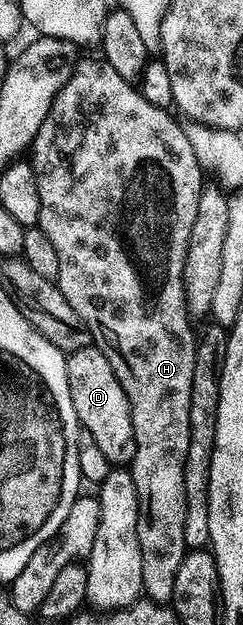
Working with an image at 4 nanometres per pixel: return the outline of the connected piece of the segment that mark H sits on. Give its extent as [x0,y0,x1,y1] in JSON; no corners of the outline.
[31,60,203,604]

